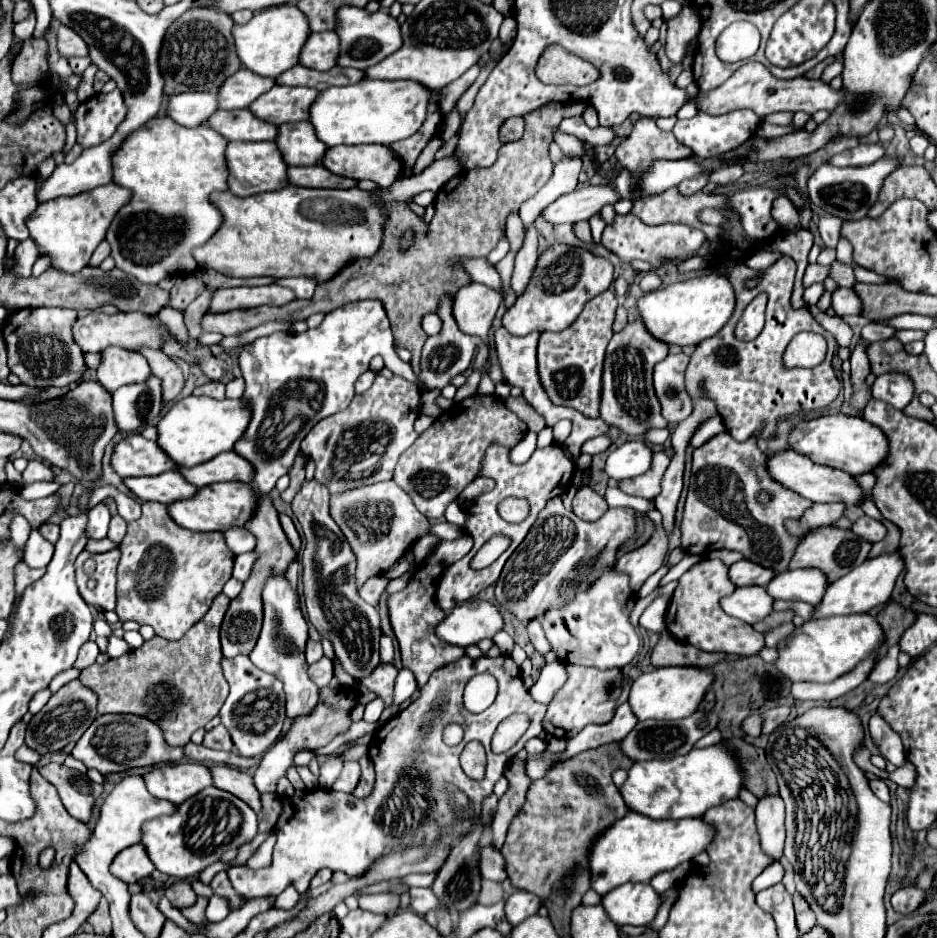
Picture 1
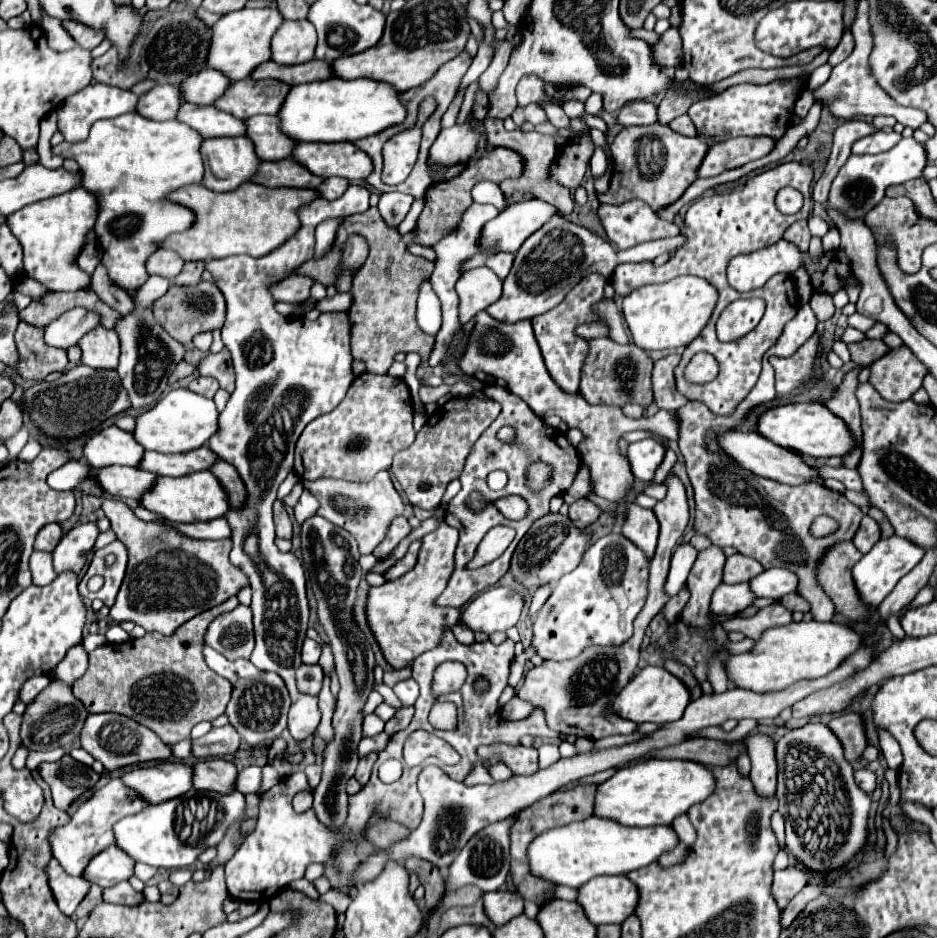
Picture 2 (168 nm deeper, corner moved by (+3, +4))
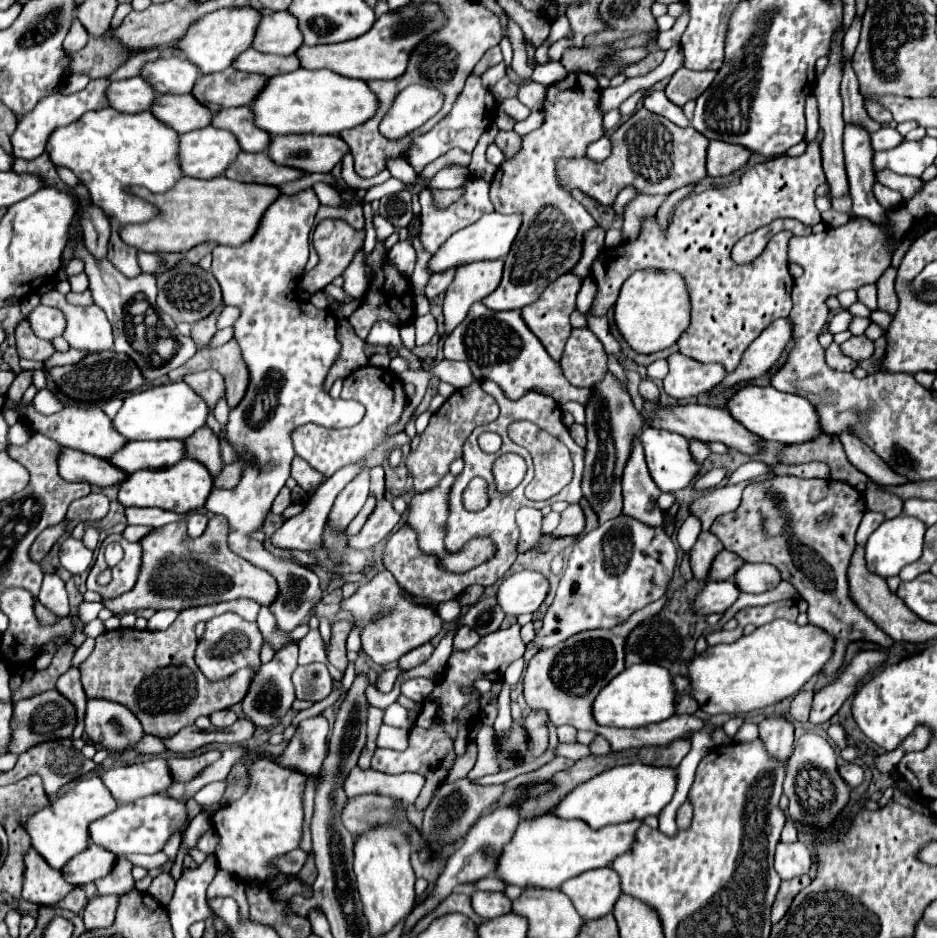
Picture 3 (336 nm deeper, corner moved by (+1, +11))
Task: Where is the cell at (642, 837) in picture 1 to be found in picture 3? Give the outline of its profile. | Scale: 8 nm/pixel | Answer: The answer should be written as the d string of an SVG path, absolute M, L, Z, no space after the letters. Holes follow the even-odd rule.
M549 814L535 820L521 820L513 840L505 846L503 856L499 858L497 876L507 884L521 888L525 888L527 884L539 888L559 888L569 878L575 878L587 870L609 866L617 856L629 852L641 822L651 828L658 828L659 825L657 816L603 826L601 830L593 830L589 824L583 824L583 820L563 820Z

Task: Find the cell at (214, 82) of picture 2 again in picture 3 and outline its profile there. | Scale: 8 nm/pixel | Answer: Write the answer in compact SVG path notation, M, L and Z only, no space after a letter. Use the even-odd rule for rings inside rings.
M161 58L145 64L141 76L159 94L191 94L191 88L195 88L195 80L201 76L201 72L189 60Z

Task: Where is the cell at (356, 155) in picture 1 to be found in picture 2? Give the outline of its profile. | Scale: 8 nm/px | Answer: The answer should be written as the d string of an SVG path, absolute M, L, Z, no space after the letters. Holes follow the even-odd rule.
M295 143L289 159L323 179L337 175L363 181L373 171L371 159L353 143Z

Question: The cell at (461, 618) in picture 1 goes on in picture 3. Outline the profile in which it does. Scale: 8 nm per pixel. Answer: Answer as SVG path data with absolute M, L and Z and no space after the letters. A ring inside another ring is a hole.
M523 570L503 578L495 598L499 600L505 616L521 616L527 612L535 612L545 600L547 590L549 580L543 574Z

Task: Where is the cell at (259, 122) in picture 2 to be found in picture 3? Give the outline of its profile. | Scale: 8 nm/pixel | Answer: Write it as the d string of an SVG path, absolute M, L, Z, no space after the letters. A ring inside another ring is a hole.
M223 108L213 118L215 128L229 130L237 136L243 152L265 152L271 136L261 128L255 128L255 120L251 120L251 108Z

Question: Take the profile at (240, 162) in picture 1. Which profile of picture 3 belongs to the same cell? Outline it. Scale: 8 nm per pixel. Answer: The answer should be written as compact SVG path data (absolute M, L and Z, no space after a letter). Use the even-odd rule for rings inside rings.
M207 126L181 136L181 168L191 178L211 180L221 176L239 152L235 136L219 128Z

